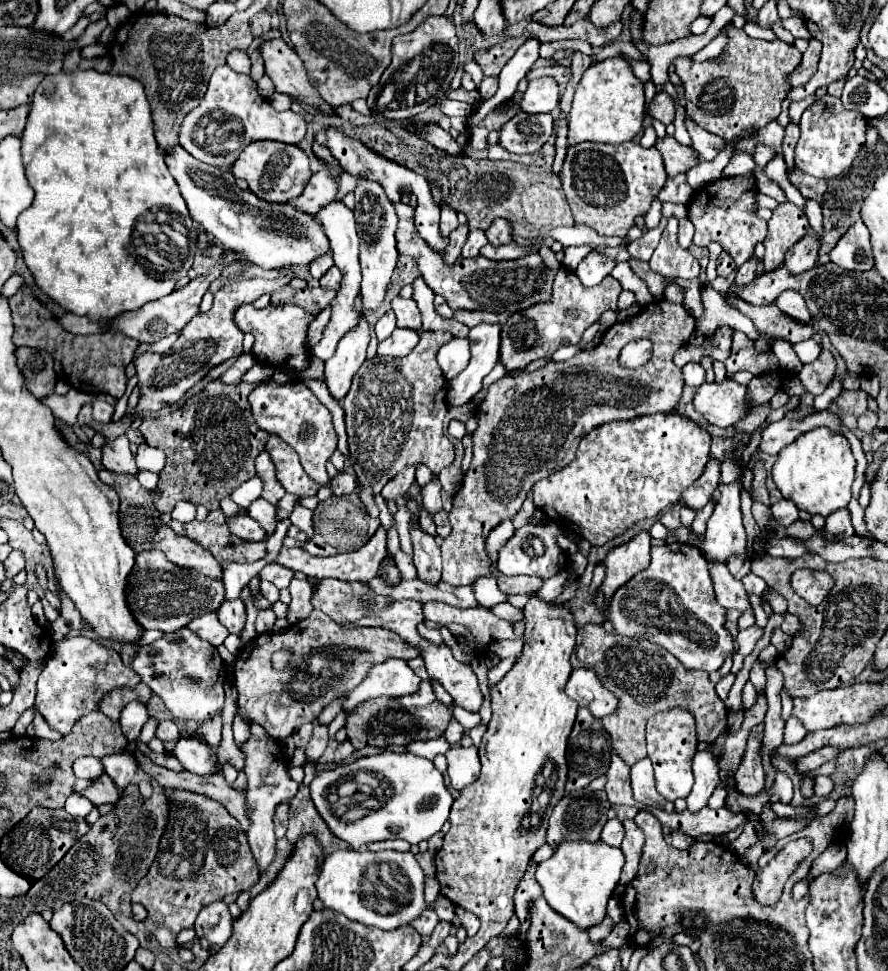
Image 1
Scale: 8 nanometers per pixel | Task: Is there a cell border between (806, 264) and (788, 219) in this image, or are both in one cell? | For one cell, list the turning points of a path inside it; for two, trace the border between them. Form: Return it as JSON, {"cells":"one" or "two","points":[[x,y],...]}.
{"cells":"two","points":[[783,264],[784,257],[786,256],[786,253],[790,250],[790,247],[793,247],[798,241],[800,241],[800,239],[803,239],[811,231]]}

